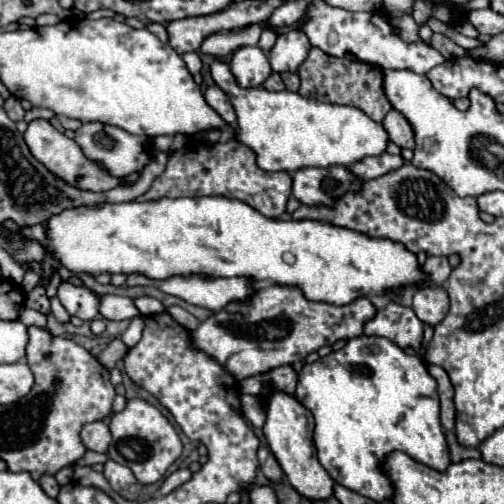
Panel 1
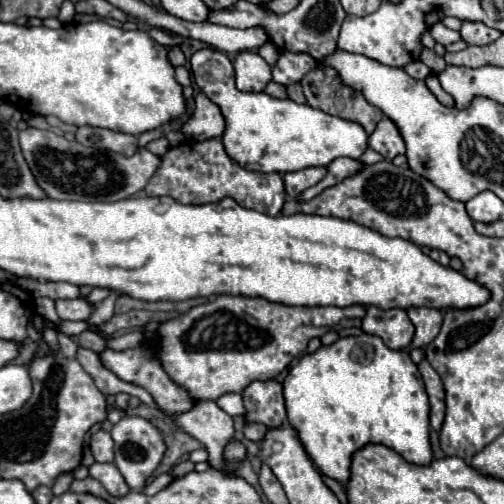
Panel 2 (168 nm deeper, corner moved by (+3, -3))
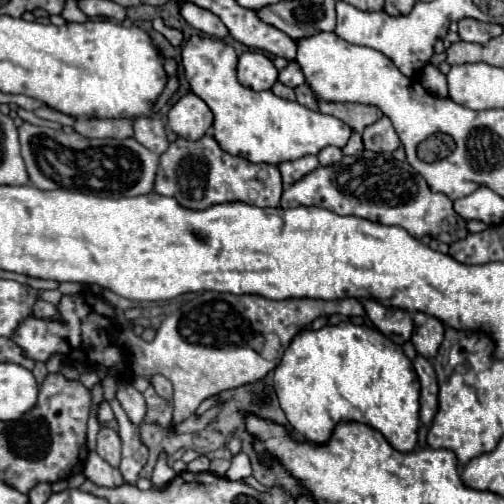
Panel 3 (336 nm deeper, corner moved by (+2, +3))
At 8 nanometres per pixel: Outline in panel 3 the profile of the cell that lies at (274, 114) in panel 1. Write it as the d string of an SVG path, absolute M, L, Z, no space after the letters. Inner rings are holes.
M197 35L189 37L183 45L181 63L185 69L185 77L191 85L191 91L195 95L199 95L215 115L213 137L217 139L221 149L225 149L227 153L233 153L237 157L245 157L251 163L279 165L285 161L301 159L305 155L317 155L321 149L325 149L329 145L345 147L353 133L353 129L347 123L339 121L333 115L325 115L321 111L311 111L311 109L299 105L297 101L281 99L281 97L273 95L271 91L253 91L253 89L243 87L237 81L237 53L233 51L231 45L223 43L221 39L201 39Z

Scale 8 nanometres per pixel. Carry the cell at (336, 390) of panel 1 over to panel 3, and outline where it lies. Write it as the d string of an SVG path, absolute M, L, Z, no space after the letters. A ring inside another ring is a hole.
M339 323L319 331L305 329L285 349L273 383L287 421L311 445L325 445L341 421L355 421L381 431L397 451L417 447L421 393L417 377L403 349L375 327Z

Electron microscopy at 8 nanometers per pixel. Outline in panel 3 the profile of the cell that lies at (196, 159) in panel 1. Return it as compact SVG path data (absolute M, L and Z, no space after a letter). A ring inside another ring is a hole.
M203 135L199 141L179 137L169 145L169 149L161 155L155 191L159 195L175 197L181 205L189 209L207 209L209 205L225 201L253 203L257 207L277 207L283 193L283 183L281 173L275 165L257 165L245 161L243 157L233 157L219 147L213 135ZM259 171L267 171L265 181L257 177Z

